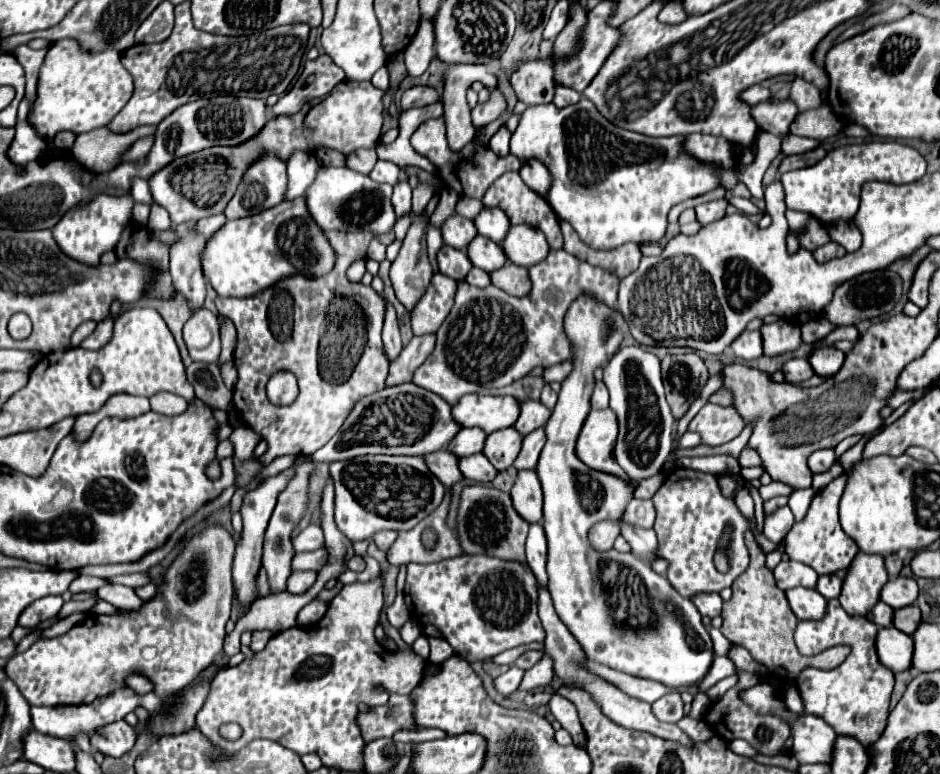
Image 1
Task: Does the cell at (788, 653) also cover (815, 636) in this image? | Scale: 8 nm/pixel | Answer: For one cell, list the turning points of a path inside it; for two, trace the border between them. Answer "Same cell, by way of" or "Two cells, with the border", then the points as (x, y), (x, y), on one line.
Two cells, with the border (842, 645), (832, 647), (816, 656), (802, 656), (798, 652), (798, 647), (794, 640), (794, 632), (799, 620)

